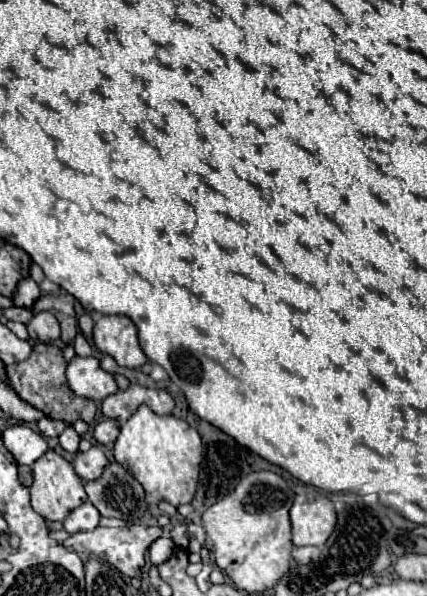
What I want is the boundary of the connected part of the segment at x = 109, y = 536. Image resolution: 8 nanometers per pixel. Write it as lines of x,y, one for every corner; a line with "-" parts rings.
98,526
92,532
80,532
80,534
72,534
64,546
66,548
74,548
78,554
88,552
104,562
108,562
110,566
114,566
120,574
128,576
128,578
142,578
142,568
146,564
146,552
150,548
150,544
162,536
162,528
160,526
126,526
126,528
102,528

